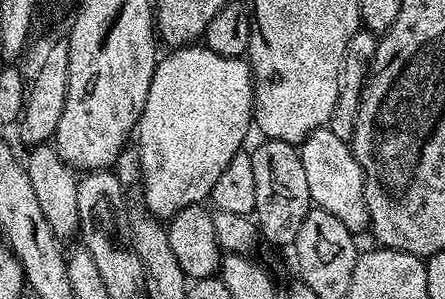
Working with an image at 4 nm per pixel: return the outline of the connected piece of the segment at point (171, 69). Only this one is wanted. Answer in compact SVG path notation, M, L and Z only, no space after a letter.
M204 43L181 45L168 51L165 57L163 54L156 62L154 79L150 79L150 95L146 95L146 107L134 133L140 154L144 208L158 218L171 219L182 207L207 202L214 183L226 171L226 163L245 148L248 128L251 130L253 125L252 66L244 57L220 55Z

